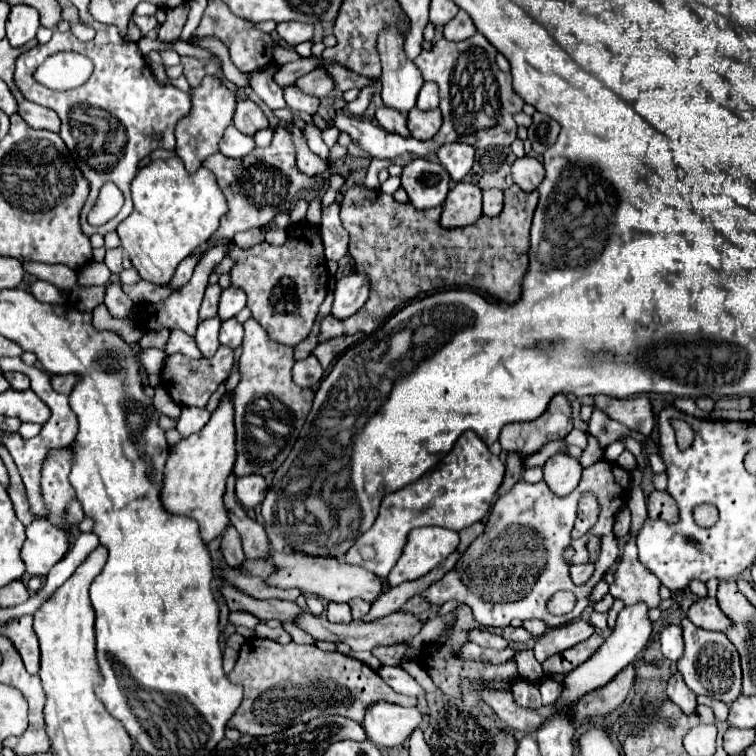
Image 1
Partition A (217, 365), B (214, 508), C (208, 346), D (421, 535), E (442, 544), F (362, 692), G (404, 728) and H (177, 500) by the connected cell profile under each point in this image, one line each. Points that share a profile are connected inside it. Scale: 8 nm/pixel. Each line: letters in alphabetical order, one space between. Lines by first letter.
A
B H
C
D E
F
G

